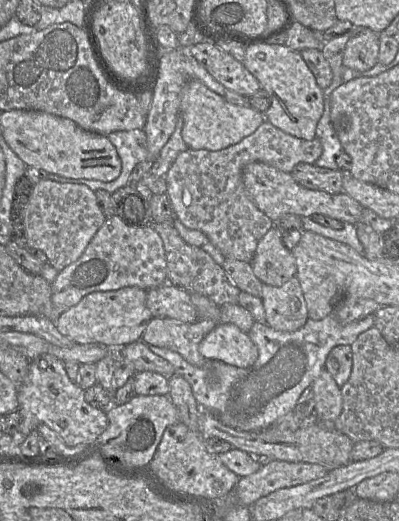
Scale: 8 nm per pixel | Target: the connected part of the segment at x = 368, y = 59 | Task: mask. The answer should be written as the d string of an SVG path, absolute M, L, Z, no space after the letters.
M353 27L343 54L342 65L355 71L367 71L378 63L379 33L367 27Z

